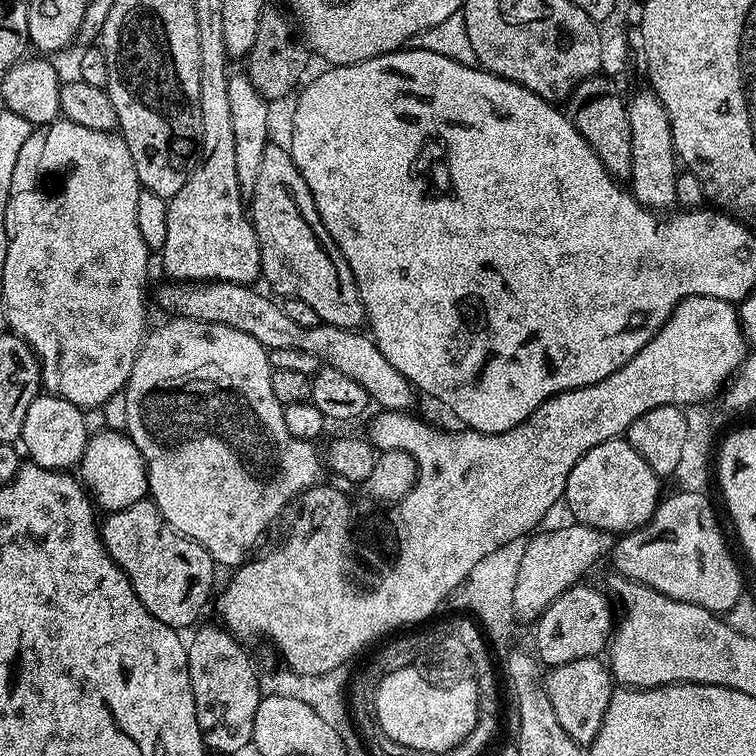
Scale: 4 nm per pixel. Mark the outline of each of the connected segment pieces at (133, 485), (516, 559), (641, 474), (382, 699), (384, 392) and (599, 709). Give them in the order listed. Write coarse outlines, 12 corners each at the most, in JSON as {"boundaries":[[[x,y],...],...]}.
{"boundaries":[[[125,433],[89,437],[78,474],[105,513],[147,497],[144,459]],[[527,537],[474,566],[449,603],[466,608],[502,648]],[[627,439],[570,470],[563,503],[613,534],[648,523],[661,477]],[[386,674],[374,717],[396,743],[447,754],[474,729],[475,680]],[[225,280],[167,283],[168,314],[225,324],[269,350],[306,350],[377,409],[412,383],[371,335],[292,321],[271,295]],[[607,663],[549,667],[544,689],[562,730],[592,744],[614,691]]]}

